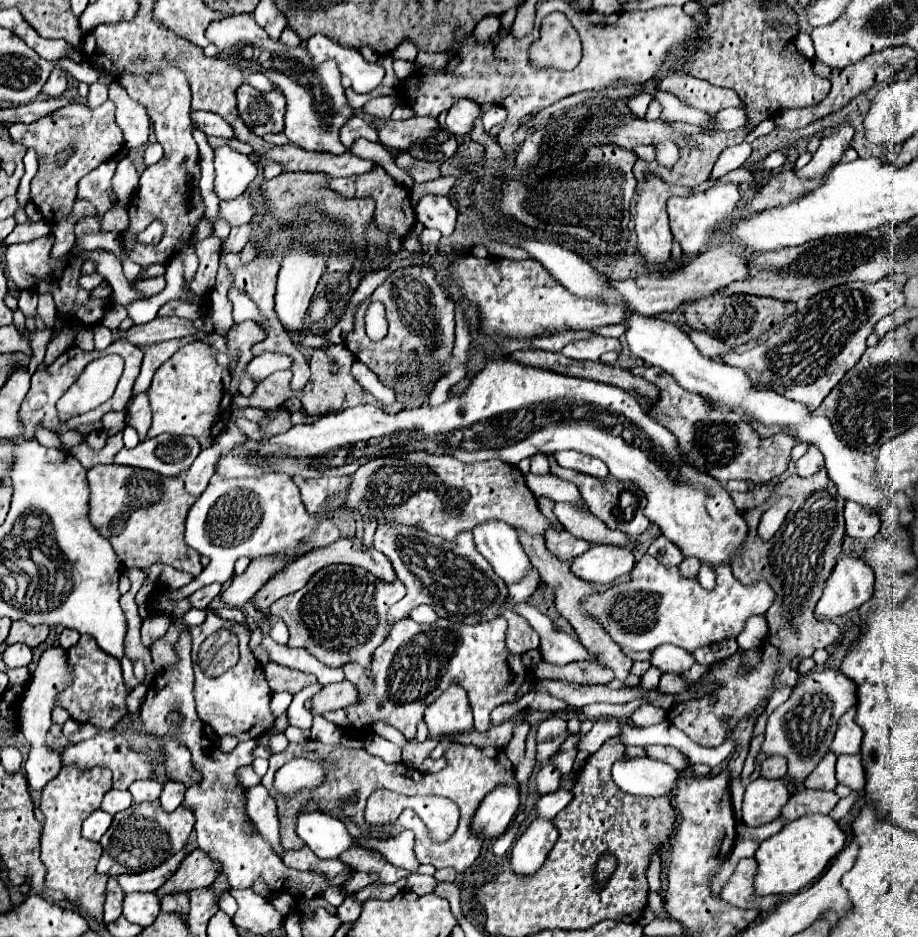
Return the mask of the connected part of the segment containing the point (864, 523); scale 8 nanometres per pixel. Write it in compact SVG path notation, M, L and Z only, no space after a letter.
M846 502L844 518L846 518L846 534L850 538L868 542L880 530L880 518L876 514L866 514L856 502Z

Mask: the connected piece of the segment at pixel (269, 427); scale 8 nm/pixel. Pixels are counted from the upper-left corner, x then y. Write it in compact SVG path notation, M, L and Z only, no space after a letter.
M282 404L278 408L266 410L266 418L262 422L258 422L258 426L260 426L260 432L264 438L272 438L276 434L288 432L294 424L290 420L290 410Z

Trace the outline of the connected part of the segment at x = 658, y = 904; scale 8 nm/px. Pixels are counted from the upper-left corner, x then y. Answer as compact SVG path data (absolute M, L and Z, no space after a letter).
M650 892L648 894L648 906L658 914L658 918L666 918L664 914L664 904L662 904L662 896L660 892Z

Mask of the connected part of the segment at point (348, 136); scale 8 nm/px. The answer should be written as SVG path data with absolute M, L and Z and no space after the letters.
M352 118L352 120L348 120L348 124L342 126L340 138L342 138L344 146L350 146L356 138L366 138L370 142L378 142L378 130L366 118Z

